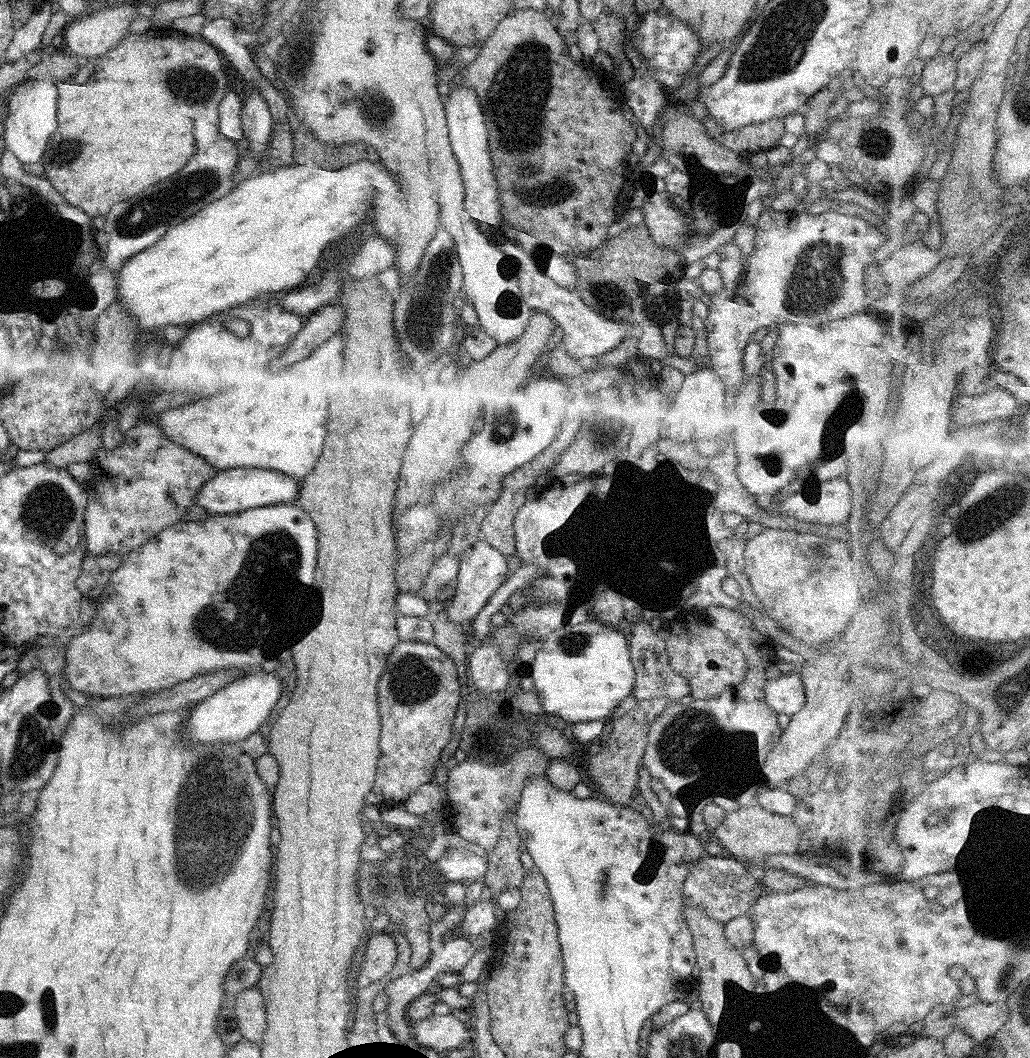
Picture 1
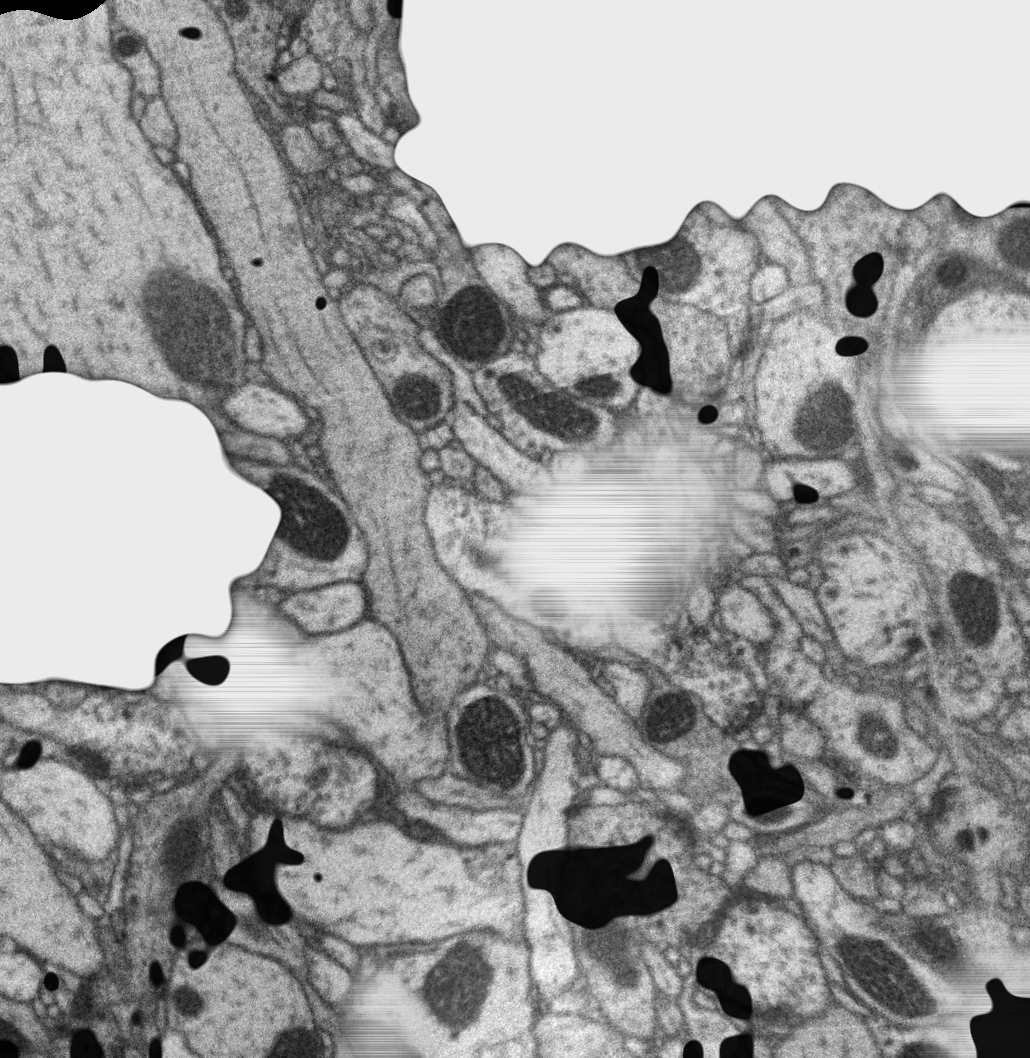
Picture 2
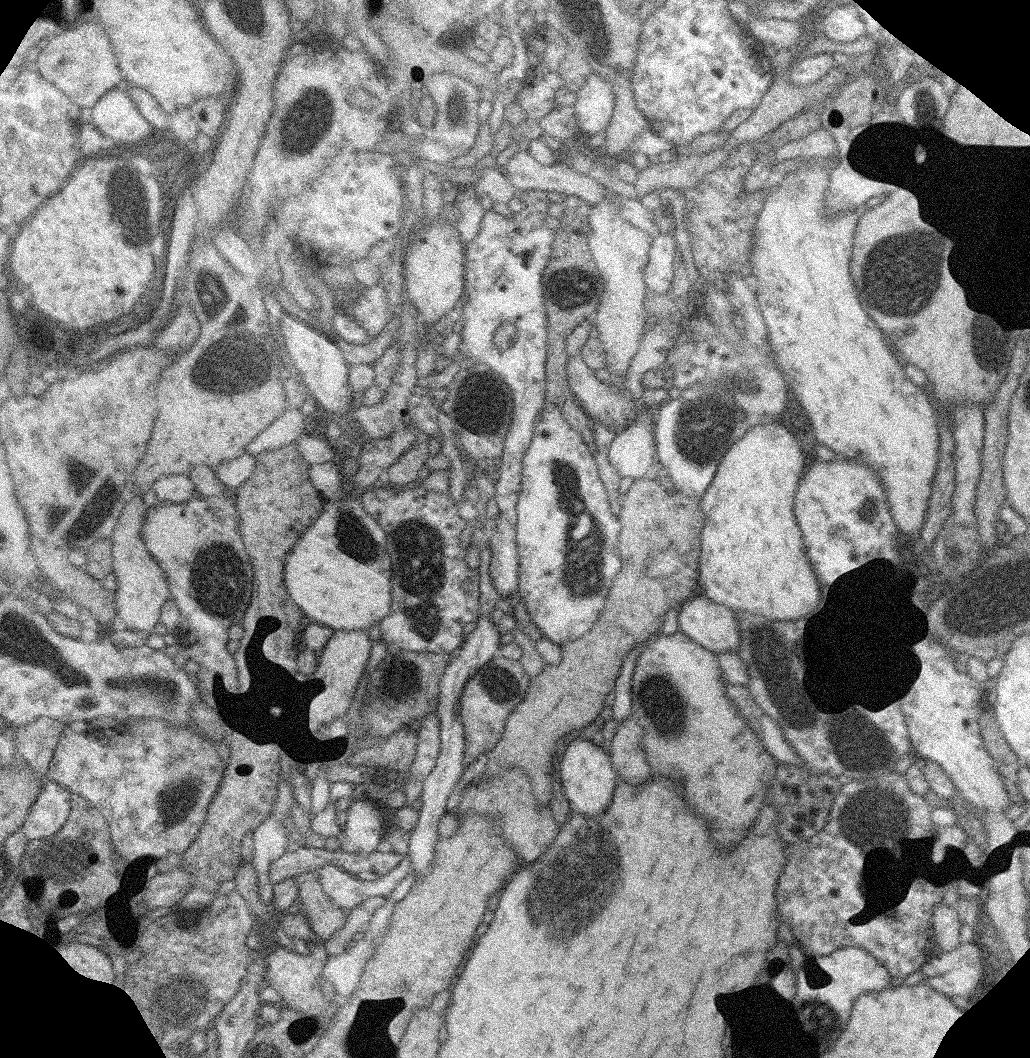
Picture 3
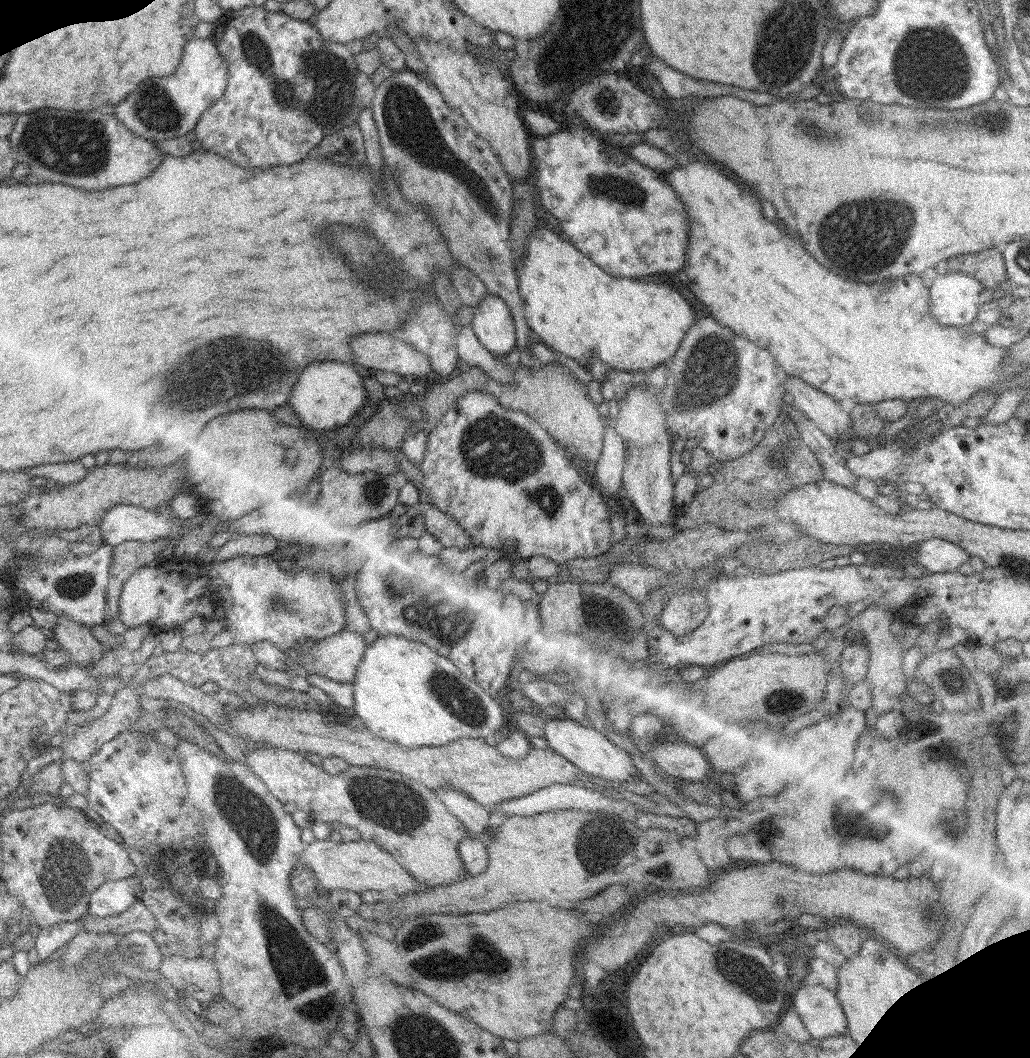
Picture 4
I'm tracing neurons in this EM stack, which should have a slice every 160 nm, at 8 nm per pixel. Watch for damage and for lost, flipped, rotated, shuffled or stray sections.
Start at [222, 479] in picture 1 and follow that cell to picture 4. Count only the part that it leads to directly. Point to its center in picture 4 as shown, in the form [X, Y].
[493, 325]

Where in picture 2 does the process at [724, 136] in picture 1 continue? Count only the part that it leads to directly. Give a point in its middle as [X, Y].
[855, 876]

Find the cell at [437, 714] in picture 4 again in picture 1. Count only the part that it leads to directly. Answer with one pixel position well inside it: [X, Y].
[581, 672]

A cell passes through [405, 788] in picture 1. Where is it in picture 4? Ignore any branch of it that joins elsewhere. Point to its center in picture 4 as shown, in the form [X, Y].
[360, 495]

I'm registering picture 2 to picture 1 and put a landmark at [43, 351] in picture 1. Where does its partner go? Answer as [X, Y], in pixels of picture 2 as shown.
[128, 807]

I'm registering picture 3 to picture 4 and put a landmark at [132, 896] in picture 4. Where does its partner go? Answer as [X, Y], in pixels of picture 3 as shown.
[55, 794]

